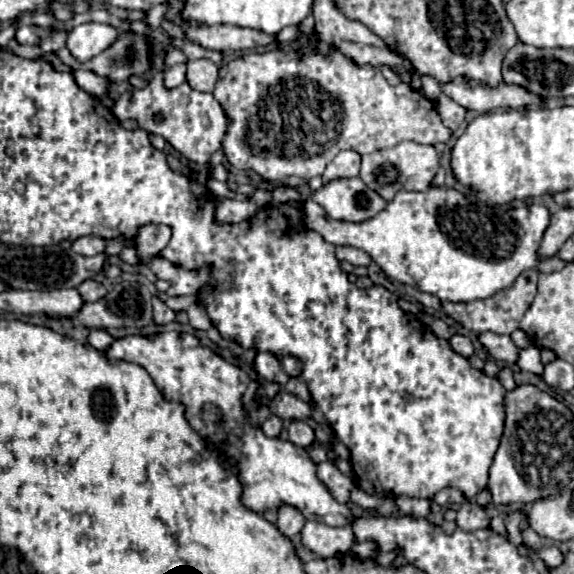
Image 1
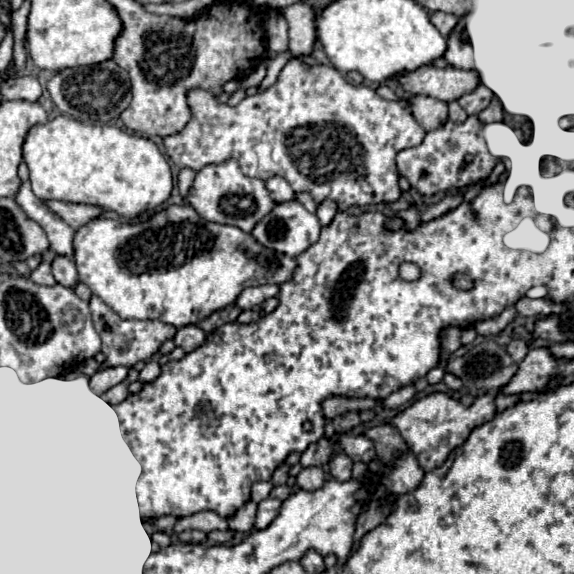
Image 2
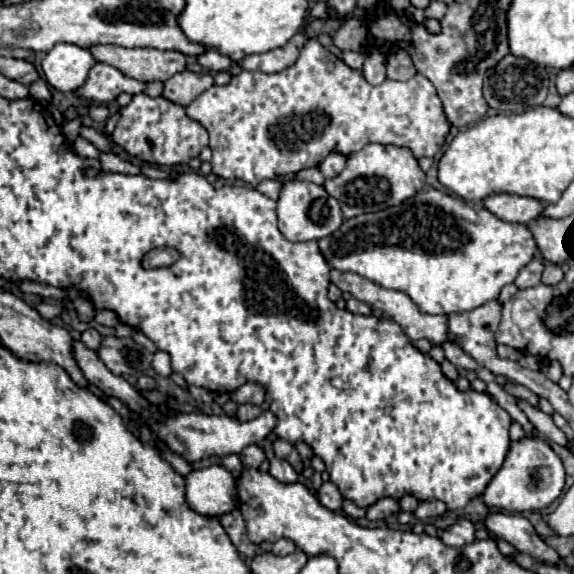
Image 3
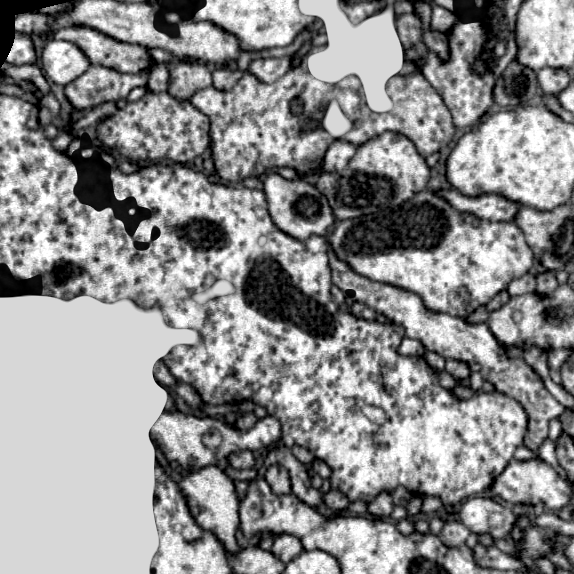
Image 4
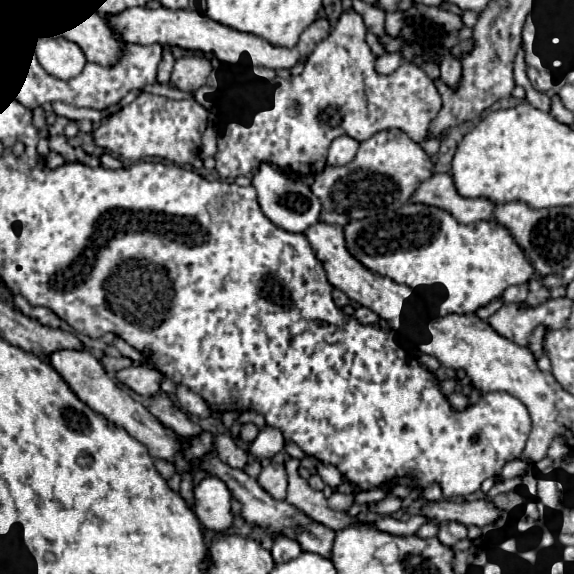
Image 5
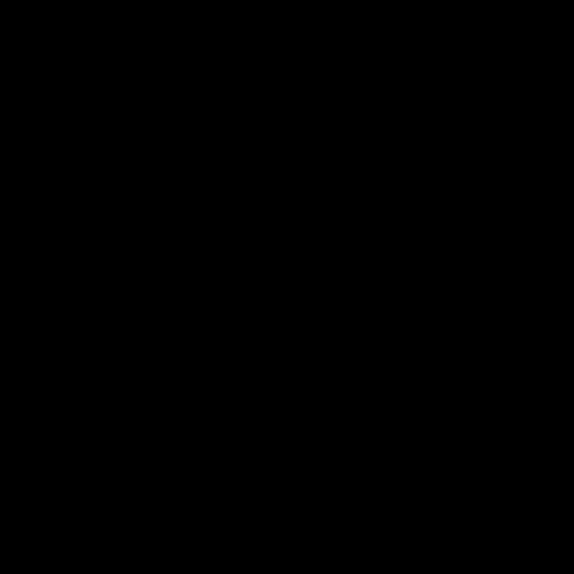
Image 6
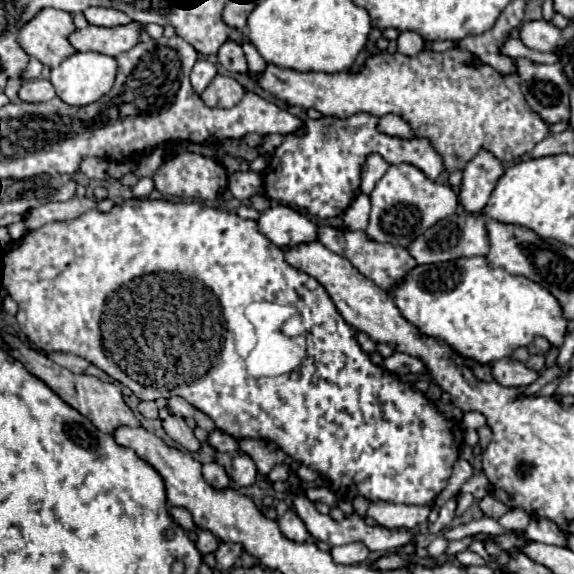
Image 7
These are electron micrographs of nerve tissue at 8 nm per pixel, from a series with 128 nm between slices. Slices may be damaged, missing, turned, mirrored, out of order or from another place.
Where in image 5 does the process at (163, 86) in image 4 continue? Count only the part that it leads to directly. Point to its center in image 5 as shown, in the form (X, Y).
(166, 66)

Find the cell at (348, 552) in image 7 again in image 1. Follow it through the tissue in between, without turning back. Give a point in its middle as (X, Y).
(340, 487)

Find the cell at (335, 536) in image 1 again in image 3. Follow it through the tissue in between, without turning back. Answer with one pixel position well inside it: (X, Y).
(277, 572)

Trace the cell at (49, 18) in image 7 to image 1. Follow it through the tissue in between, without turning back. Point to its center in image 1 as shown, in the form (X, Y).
(211, 37)

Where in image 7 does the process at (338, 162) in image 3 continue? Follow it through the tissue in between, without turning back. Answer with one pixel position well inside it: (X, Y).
(375, 168)

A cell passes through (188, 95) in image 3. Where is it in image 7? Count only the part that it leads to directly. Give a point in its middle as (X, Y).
(224, 92)

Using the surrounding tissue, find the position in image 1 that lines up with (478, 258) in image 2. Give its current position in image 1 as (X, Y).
(147, 208)

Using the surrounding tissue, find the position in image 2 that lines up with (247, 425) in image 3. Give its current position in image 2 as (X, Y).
(350, 442)

